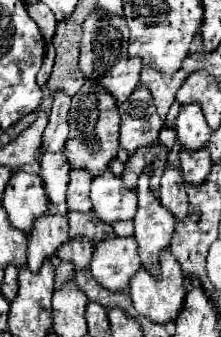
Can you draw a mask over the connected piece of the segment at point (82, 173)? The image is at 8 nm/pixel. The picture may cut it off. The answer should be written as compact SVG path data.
M72 169L70 171L70 183L68 183L68 209L76 209L82 213L92 211L90 203L90 183L92 175L86 169Z

